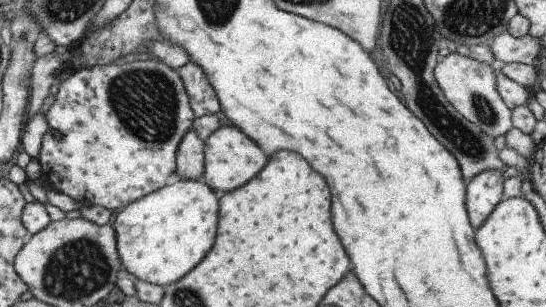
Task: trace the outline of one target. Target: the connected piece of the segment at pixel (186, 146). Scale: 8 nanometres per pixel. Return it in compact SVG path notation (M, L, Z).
M192 131L186 132L182 137L175 153L175 169L174 173L182 177L182 181L200 181L204 154L204 142L196 137L196 133Z

